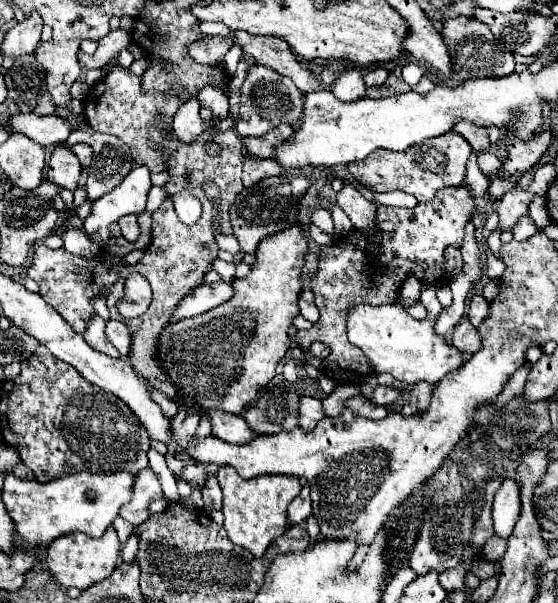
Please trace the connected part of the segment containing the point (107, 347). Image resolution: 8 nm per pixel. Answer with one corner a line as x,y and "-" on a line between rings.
94,315
94,317
90,317
90,321
86,323
86,329
84,329
84,339
86,339
86,343
90,343
96,351
102,351
102,353
106,353
106,355
110,355
110,357
120,357
120,353
118,353
118,349
114,349
114,345
110,345
110,341
106,339
106,335
104,335
104,325
106,325
106,321
100,317
100,315

